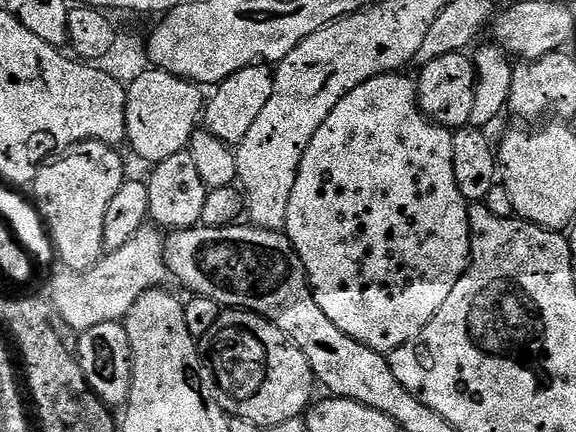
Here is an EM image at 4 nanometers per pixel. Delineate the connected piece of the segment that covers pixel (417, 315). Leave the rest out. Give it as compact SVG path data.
M385 74L375 76L362 86L350 90L334 110L318 126L318 134L310 138L310 146L302 154L302 162L298 166L298 178L294 178L294 190L290 190L290 206L286 210L286 235L294 246L298 258L302 258L302 266L308 275L308 284L312 288L318 306L322 306L322 314L342 330L354 342L362 342L362 346L370 346L375 352L390 353L398 346L410 342L423 330L442 310L446 297L458 286L458 278L466 274L472 263L472 228L468 224L469 201L464 199L458 190L458 182L454 182L454 146L452 132L435 120L428 119L420 111L420 103L416 101L416 81L408 74Z

